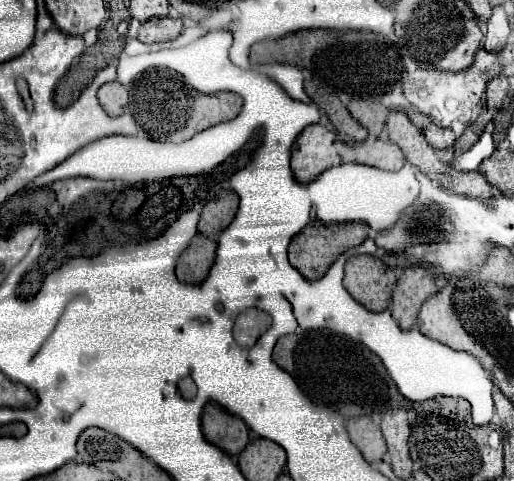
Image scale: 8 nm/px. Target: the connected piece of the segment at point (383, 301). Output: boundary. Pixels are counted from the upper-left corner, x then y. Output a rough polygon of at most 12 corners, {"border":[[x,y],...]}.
{"border":[[355,255],[343,285],[369,311],[389,307],[395,271],[379,257]]}

